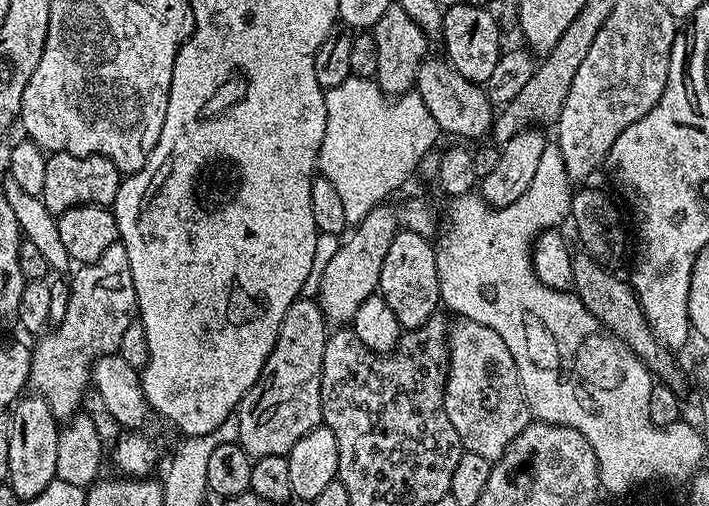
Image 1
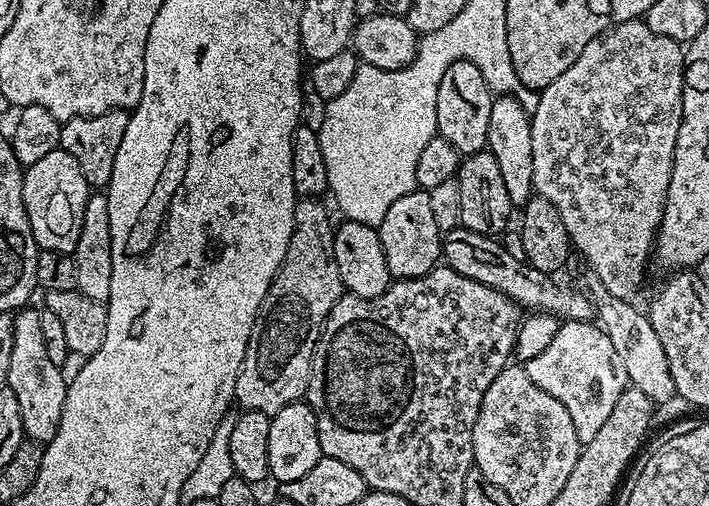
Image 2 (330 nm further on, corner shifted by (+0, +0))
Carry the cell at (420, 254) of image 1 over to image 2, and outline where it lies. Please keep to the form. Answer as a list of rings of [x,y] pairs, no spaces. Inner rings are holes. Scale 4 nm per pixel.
[[[427,191],[402,194],[402,198],[398,198],[398,202],[390,206],[390,210],[386,210],[386,218],[382,218],[378,231],[382,250],[386,254],[389,277],[396,280],[418,278],[441,263],[442,233],[438,230],[438,222],[434,222]]]

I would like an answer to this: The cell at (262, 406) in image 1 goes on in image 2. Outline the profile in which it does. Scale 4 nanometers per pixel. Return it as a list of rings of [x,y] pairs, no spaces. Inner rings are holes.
[[[316,198],[297,199],[296,209],[294,210],[294,230],[290,234],[290,246],[286,246],[286,258],[282,258],[280,269],[277,270],[274,282],[262,302],[260,313],[256,315],[256,321],[250,334],[250,342],[246,346],[244,361],[240,364],[240,373],[236,379],[236,395],[234,397],[235,403],[237,405],[240,403],[239,407],[249,412],[266,412],[271,414],[282,410],[282,406],[290,406],[291,404],[303,401],[307,397],[308,379],[312,373],[312,355],[316,349],[316,343],[320,337],[320,332],[324,329],[325,322],[328,321],[330,310],[340,301],[341,295],[345,291],[344,283],[340,281],[340,275],[338,274],[338,262],[334,262],[334,242],[332,241],[334,223],[332,224],[327,210],[320,203],[321,201]]]

